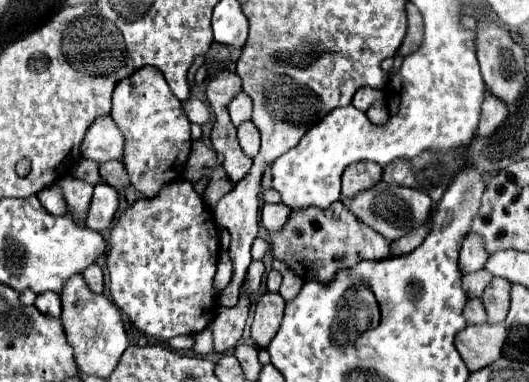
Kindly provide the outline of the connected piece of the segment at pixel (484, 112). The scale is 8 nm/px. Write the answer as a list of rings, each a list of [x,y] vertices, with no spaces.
[[[486,90],[486,92],[484,92],[482,110],[480,110],[478,134],[480,134],[480,136],[490,136],[490,134],[500,126],[500,122],[506,120],[506,114],[508,114],[506,104]]]

